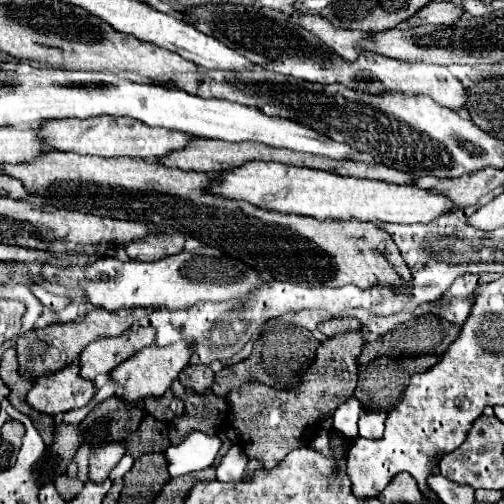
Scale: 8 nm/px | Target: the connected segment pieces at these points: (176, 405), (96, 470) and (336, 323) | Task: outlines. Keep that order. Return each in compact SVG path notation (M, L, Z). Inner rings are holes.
M167 390L161 398L147 398L145 410L151 416L155 416L157 420L173 420L173 418L181 416L183 402L179 398L175 398L171 390Z
M113 442L113 444L93 448L89 456L89 478L95 480L97 484L107 480L109 472L119 464L123 454L125 454L123 442Z
M353 317L348 318L333 318L327 320L326 322L318 326L319 332L331 338L331 336L337 336L337 334L345 334L348 331L357 331L362 327L359 320ZM354 320L354 321L351 321ZM352 322L358 322L358 324L353 324Z

